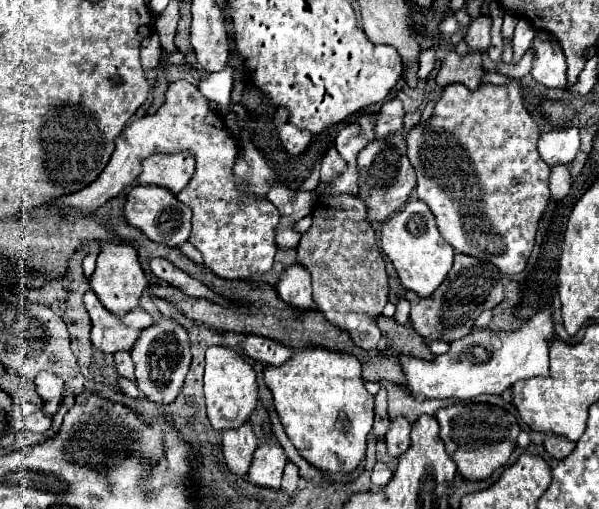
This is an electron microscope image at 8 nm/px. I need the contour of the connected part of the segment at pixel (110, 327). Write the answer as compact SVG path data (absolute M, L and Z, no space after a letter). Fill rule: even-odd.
M89 289L83 297L85 307L91 315L93 329L91 329L91 343L103 351L103 353L117 353L117 351L131 351L135 341L139 339L139 333L147 327L151 327L155 321L153 317L137 307L123 319L113 317L107 309L103 309L101 301Z

